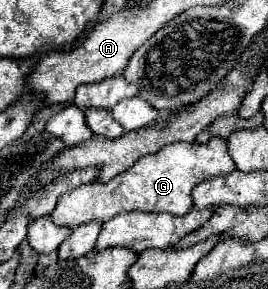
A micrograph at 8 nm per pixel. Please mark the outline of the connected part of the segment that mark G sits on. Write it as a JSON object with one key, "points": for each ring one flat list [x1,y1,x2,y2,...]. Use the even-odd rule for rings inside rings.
{"points":[[213,137,207,143,171,143,155,155,139,159,131,169,107,183,87,183,65,193,55,211,51,213,57,225,75,227,89,221,109,221,121,211,165,211,173,215,185,215,193,209,191,191,195,185,209,177,235,171,235,161,227,153,227,141]]}

